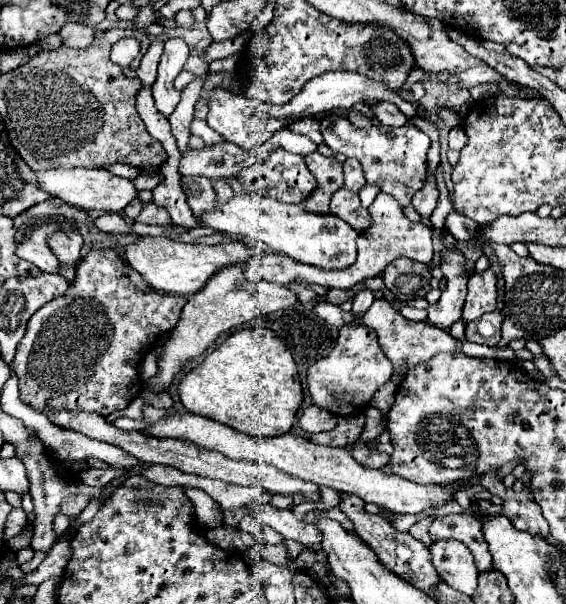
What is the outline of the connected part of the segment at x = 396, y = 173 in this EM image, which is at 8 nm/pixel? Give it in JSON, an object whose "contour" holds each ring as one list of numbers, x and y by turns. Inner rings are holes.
{"contour":[[330,115,320,121,320,131,324,135,324,143,336,151,344,153,346,157,354,157,362,163,366,181,370,185,378,185,384,193,392,195,406,207,412,201,412,195,424,187,426,175,426,153,430,149,430,137,414,125,402,127,384,127,372,125,368,129,356,129,348,119,340,115]]}

